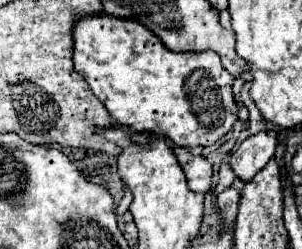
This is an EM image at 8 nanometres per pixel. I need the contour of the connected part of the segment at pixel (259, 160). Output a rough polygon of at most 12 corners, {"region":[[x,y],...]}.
{"region":[[260,131],[230,153],[230,165],[250,181],[276,151],[276,131]]}

